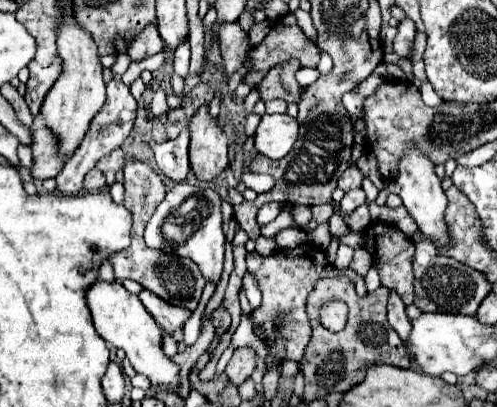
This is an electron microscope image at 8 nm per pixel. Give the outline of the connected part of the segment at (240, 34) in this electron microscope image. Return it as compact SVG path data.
M223 23L223 25L219 25L217 39L221 45L221 53L223 53L225 73L231 75L241 67L243 57L251 49L249 35L241 29L239 23Z

